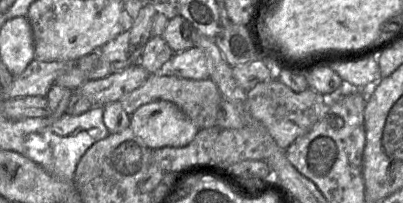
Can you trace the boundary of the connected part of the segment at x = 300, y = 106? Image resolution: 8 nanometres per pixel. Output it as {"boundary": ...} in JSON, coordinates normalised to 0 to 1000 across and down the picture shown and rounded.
{"boundary":[[[690,394],[638,414],[613,453],[615,542],[648,601],[690,719],[712,734],[737,680],[762,660],[814,547],[816,502],[801,468],[764,433],[734,458]]]}

